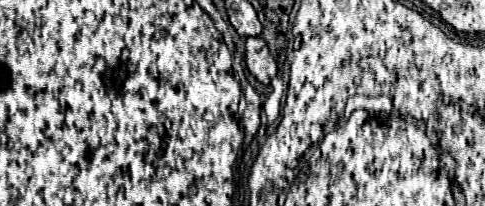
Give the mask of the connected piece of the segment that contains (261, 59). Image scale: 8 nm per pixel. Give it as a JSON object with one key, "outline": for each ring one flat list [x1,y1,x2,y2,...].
{"outline":[[255,36,255,38,247,38,247,52,245,52,245,64,247,70,263,84,269,84,275,74,277,74,277,64,271,58,267,44,263,38]]}

